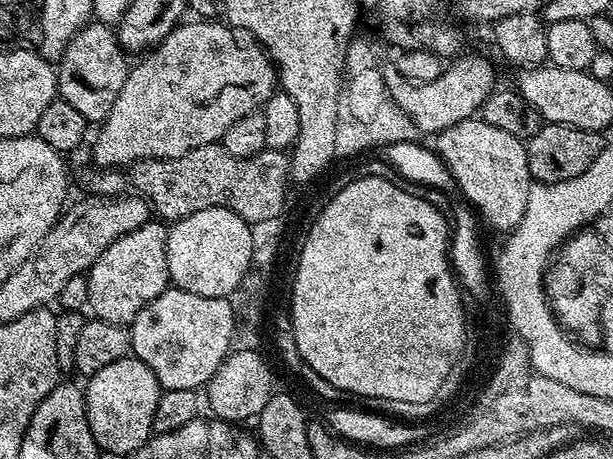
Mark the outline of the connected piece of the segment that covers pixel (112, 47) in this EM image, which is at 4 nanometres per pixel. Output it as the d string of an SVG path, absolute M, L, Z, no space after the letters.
M107 23L85 24L58 58L59 99L74 106L89 122L102 122L110 114L110 106L114 106L114 98L118 98L118 90L122 90L122 82L128 77L130 64L124 59L126 53Z

